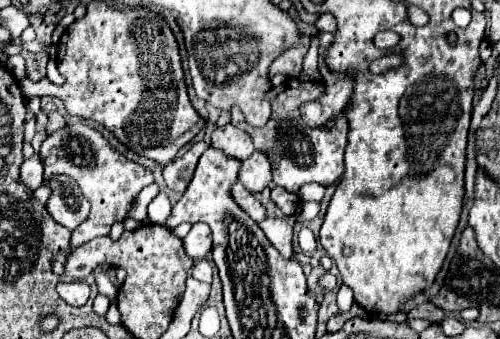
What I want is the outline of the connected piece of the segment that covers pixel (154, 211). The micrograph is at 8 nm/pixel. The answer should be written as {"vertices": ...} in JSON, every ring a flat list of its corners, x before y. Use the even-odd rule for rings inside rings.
{"vertices":[[159,192,151,204,149,204,149,220,151,222,157,222,157,224,165,224,167,218,171,214,171,204,169,204,169,198,165,192]]}

